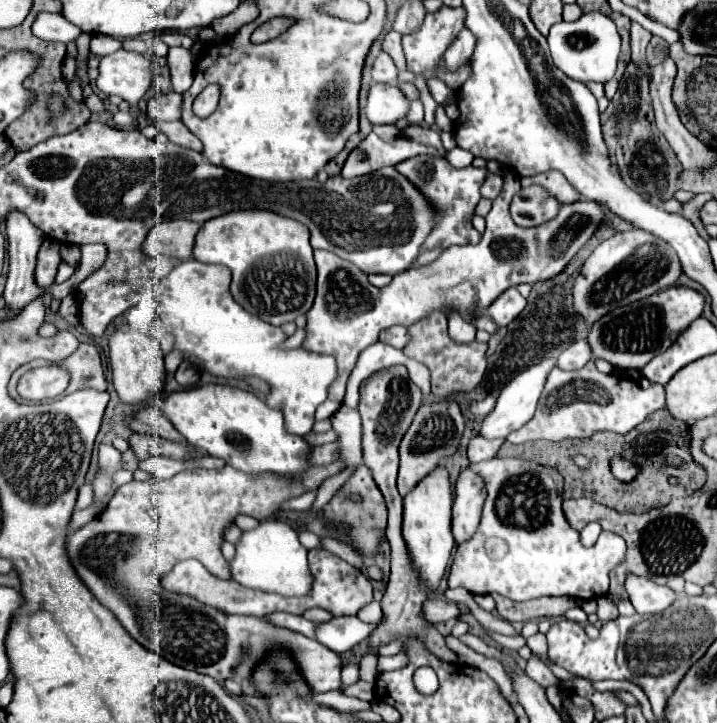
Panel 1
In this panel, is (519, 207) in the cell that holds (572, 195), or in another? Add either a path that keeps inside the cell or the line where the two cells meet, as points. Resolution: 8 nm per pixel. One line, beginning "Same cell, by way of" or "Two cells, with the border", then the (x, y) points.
Two cells, with the border (522, 187), (539, 184), (563, 203)

